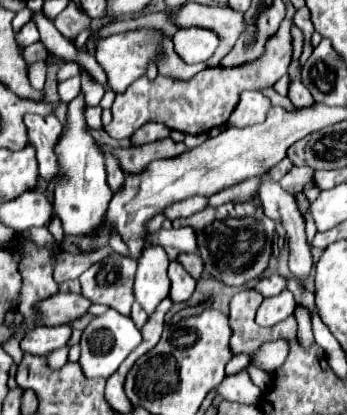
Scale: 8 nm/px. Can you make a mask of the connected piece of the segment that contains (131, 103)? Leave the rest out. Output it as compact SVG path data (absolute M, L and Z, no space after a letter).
M284 20L264 46L264 56L256 64L242 64L240 68L206 68L198 72L192 80L180 82L174 78L158 76L150 82L146 76L138 78L126 92L116 94L112 104L112 122L104 128L112 138L130 138L136 128L146 122L160 122L172 130L182 130L184 134L202 134L214 126L224 126L240 100L240 92L246 88L272 88L286 72L292 60L292 38L290 38L292 20Z

